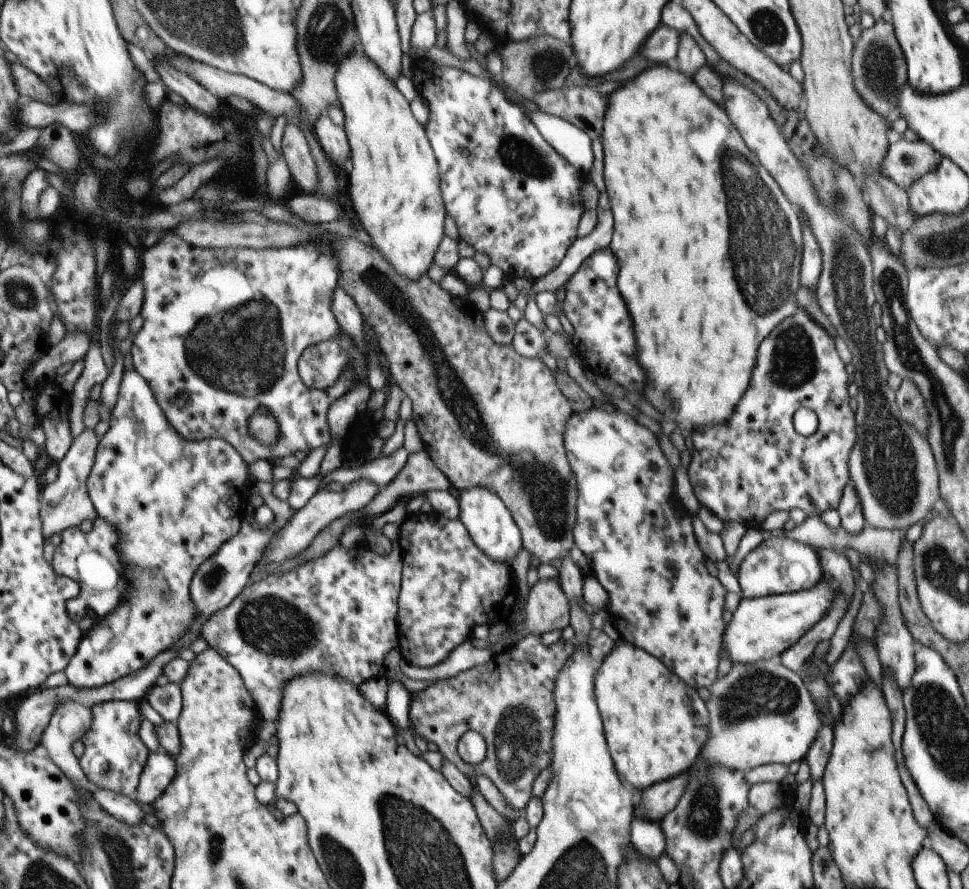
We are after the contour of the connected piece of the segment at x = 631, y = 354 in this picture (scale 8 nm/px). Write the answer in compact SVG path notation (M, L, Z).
M610 247L594 252L564 286L563 313L574 327L574 351L580 354L578 360L583 368L607 377L622 389L642 392L646 374L636 360L632 318L617 288L618 270L618 260Z

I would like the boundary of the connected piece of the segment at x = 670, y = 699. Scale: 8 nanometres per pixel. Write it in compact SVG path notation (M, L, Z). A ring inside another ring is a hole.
M616 642L604 662L595 670L596 704L604 720L604 732L614 766L624 780L636 790L644 790L690 770L698 753L704 750L704 742L710 738L710 714L704 700L695 688L690 688L676 674L672 674L661 660L628 642Z

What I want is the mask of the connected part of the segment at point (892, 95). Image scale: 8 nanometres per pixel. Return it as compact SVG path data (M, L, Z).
M889 13L874 22L872 28L864 28L860 36L854 40L852 56L852 78L854 88L862 96L864 104L870 106L874 112L878 112L888 128L892 128L892 114L898 108L896 94L908 84L908 68L904 52L897 40L897 35Z

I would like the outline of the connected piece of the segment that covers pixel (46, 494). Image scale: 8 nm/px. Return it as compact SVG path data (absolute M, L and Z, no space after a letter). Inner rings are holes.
M84 428L84 432L73 440L66 457L58 463L59 474L55 482L42 483L41 512L42 535L51 540L54 534L61 534L70 526L80 526L84 520L94 521L97 518L92 500L88 497L87 481L94 468L96 452L100 438L96 436L94 428Z

